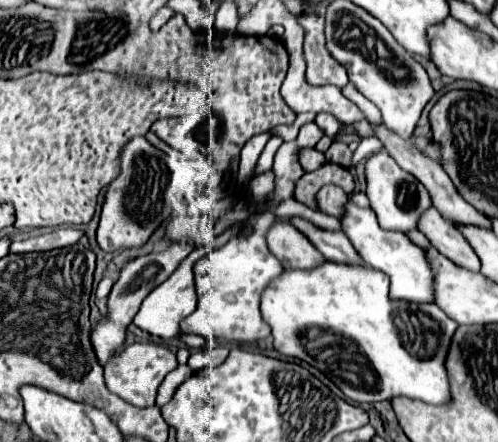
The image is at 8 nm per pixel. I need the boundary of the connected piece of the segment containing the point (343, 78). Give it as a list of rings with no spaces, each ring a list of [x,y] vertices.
[[[301,13],[297,23],[305,31],[305,65],[307,65],[307,83],[311,85],[336,85],[343,87],[349,78],[343,65],[339,65],[325,49],[323,35],[323,17]]]

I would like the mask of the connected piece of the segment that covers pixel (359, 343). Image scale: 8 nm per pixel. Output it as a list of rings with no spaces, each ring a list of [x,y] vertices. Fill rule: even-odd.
[[[333,261],[313,271],[285,269],[285,275],[273,279],[261,293],[261,315],[271,327],[275,351],[317,367],[355,403],[375,403],[397,395],[431,405],[451,399],[445,357],[457,323],[435,303],[429,303],[423,315],[419,305],[395,303],[389,297],[389,279],[377,269]]]

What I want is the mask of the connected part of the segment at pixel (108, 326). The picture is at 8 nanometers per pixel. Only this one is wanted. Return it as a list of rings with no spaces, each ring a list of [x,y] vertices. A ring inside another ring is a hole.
[[[173,243],[167,251],[163,253],[149,253],[143,257],[137,257],[129,263],[125,263],[125,267],[119,273],[119,279],[115,281],[109,297],[107,297],[107,315],[101,317],[95,325],[95,329],[91,331],[91,343],[93,343],[93,351],[99,359],[99,363],[105,367],[125,345],[125,333],[127,327],[131,325],[135,313],[139,311],[141,301],[155,289],[159,287],[165,279],[169,279],[169,275],[177,269],[177,265],[193,251],[193,247],[189,243]]]

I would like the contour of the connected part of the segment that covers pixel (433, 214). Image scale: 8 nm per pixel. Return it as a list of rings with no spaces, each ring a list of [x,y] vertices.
[[[429,207],[429,211],[425,211],[425,215],[421,215],[417,229],[429,239],[429,243],[441,255],[451,259],[453,263],[457,263],[465,269],[471,269],[471,271],[481,269],[479,257],[475,255],[471,245],[465,241],[465,237],[457,231],[457,227],[453,223],[449,223],[447,219],[441,217],[441,213],[435,207]]]

